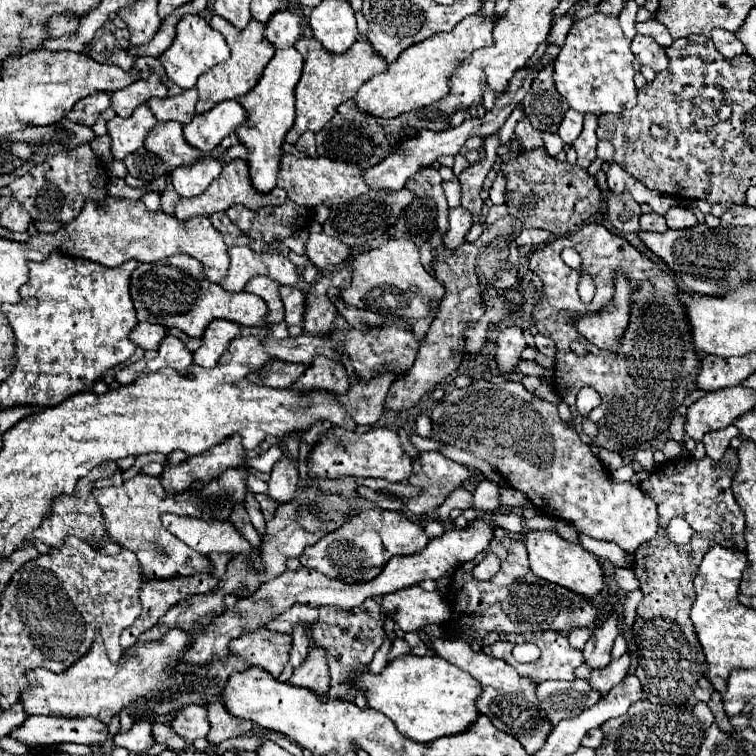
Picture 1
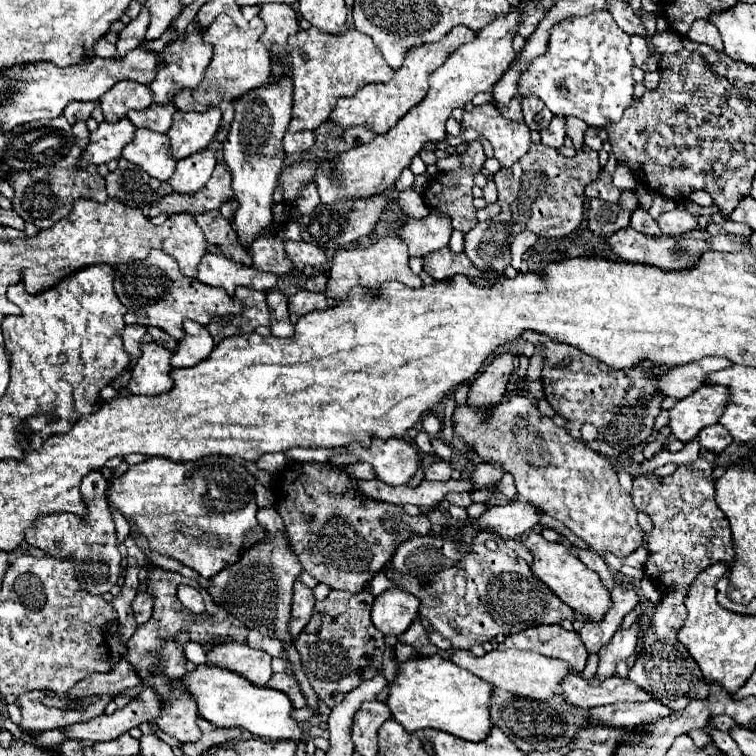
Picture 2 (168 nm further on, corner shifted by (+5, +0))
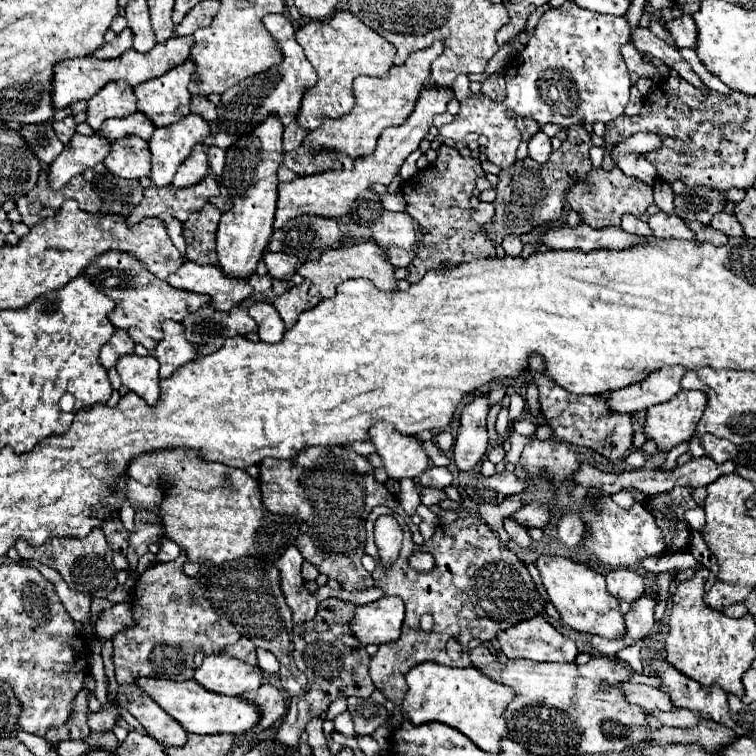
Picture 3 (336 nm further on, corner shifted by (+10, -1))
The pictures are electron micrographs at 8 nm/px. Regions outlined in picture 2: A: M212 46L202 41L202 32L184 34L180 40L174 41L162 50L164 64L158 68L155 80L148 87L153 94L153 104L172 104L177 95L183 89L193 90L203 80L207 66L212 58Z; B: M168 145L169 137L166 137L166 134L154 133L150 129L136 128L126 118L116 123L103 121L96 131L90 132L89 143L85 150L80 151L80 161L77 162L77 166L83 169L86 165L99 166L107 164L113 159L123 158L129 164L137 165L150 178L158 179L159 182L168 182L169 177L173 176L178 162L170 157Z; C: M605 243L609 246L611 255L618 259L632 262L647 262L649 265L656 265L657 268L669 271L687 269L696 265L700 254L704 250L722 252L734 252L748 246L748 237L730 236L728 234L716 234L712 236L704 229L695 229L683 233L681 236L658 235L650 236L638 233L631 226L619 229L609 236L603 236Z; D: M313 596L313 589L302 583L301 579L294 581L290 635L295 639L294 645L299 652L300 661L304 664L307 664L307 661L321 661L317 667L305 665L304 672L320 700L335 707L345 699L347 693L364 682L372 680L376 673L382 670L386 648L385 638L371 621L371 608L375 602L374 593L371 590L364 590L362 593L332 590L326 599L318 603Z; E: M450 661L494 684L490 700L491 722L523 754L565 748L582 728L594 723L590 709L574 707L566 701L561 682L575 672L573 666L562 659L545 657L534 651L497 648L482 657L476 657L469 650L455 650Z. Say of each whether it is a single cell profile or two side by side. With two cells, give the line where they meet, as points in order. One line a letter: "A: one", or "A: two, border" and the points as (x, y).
A: one
B: two, border (136, 128), (121, 149), (121, 157)
C: one
D: two, border (315, 602), (308, 621), (295, 638)
E: one

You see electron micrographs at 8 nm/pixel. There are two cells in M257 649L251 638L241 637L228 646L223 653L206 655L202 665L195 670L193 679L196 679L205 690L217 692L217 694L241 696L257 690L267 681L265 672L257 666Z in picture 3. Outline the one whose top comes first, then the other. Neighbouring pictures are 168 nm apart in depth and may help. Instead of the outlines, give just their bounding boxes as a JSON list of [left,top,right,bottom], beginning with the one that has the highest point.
[[223,637,257,665],[195,653,266,696]]

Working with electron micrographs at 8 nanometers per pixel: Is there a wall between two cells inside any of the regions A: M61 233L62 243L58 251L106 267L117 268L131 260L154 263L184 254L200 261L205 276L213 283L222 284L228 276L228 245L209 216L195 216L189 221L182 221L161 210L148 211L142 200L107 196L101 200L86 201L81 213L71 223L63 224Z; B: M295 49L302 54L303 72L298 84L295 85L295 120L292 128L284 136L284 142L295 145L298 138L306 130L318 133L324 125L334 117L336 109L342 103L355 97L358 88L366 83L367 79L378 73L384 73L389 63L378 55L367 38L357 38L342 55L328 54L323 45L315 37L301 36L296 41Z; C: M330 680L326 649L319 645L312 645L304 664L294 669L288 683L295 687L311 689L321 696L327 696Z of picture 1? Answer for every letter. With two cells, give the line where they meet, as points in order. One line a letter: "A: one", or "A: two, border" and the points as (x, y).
A: one
B: one
C: one

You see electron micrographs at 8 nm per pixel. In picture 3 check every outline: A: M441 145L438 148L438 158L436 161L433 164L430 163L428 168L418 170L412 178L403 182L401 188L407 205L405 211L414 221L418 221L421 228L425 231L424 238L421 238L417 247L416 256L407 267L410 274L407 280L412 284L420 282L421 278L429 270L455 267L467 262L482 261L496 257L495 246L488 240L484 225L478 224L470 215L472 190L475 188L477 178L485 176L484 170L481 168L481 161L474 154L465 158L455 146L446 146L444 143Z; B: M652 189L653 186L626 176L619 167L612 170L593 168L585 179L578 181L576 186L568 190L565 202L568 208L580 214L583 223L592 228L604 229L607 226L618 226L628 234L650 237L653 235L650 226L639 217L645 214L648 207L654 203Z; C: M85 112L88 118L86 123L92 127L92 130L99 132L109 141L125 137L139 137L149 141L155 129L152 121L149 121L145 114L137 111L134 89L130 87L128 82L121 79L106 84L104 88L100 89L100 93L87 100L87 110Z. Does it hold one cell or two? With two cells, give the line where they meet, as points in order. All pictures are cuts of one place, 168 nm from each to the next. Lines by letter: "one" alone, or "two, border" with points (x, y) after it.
A: one
B: two, border (638, 217), (635, 214), (625, 213), (620, 218), (621, 226)
C: two, border (137, 111), (123, 117), (107, 119), (98, 131)

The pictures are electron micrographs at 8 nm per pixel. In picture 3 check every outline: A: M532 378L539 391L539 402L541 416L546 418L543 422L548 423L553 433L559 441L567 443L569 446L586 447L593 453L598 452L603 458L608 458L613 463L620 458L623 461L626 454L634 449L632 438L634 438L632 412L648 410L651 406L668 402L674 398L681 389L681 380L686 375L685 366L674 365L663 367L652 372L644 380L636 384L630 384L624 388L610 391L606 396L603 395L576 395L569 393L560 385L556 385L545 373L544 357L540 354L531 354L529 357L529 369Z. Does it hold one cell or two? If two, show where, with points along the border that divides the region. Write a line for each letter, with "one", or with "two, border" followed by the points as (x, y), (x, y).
A: two, border (606, 396), (605, 402), (610, 409), (630, 414)

